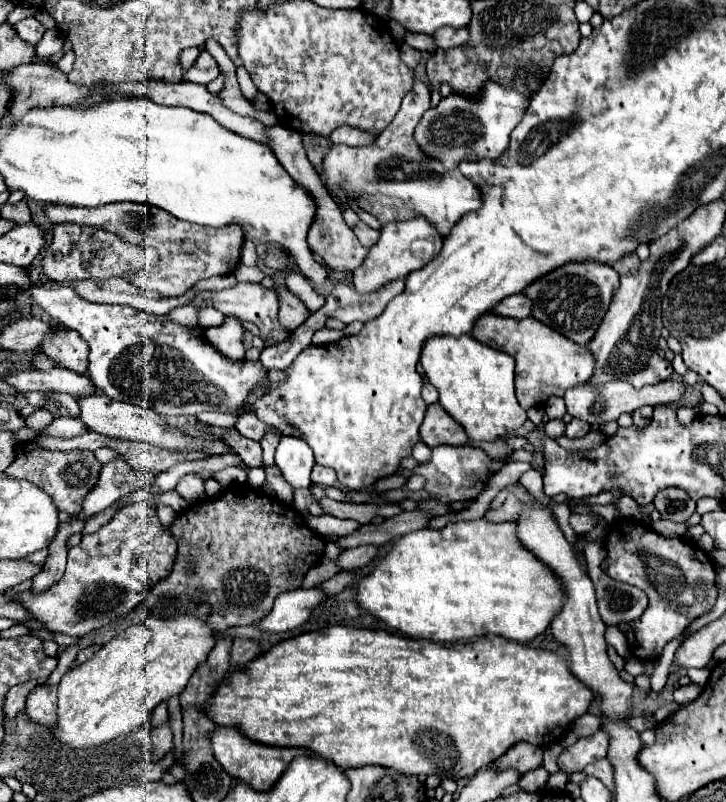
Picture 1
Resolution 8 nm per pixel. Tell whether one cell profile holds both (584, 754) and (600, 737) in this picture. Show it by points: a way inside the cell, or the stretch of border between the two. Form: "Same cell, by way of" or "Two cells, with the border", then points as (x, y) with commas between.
Same cell, by way of (594, 745)

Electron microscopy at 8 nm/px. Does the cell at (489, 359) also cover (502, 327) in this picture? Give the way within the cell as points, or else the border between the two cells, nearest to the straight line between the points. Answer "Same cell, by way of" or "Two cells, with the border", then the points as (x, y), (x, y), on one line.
Two cells, with the border (469, 333), (474, 340), (480, 341), (482, 344), (500, 352), (510, 354), (510, 356), (515, 358), (516, 398), (520, 406), (527, 411)

